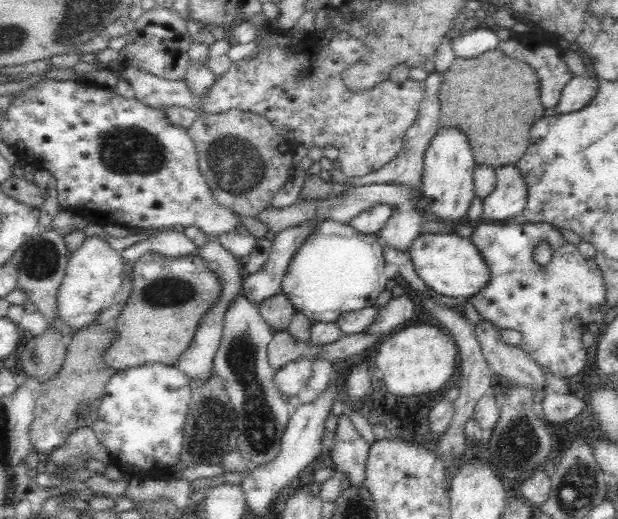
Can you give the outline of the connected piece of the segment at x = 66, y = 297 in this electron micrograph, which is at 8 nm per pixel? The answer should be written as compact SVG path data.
M99 237L86 238L68 258L65 276L58 289L58 312L73 331L80 331L82 327L90 326L100 311L112 306L123 286L123 277L128 266L119 252Z

